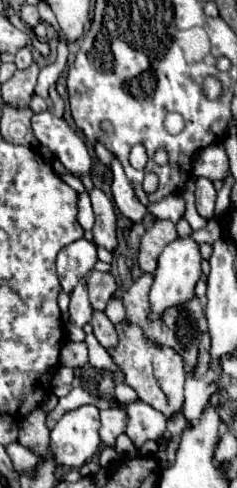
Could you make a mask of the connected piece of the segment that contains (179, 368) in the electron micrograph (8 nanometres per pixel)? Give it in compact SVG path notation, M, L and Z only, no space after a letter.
M121 321L115 325L115 329L119 335L119 343L117 347L109 349L109 355L123 373L123 383L133 387L143 403L151 405L153 409L159 409L165 417L177 413L183 407L183 383L187 377L183 357L179 357L175 349L159 347L157 343L147 339L143 329L135 323Z

